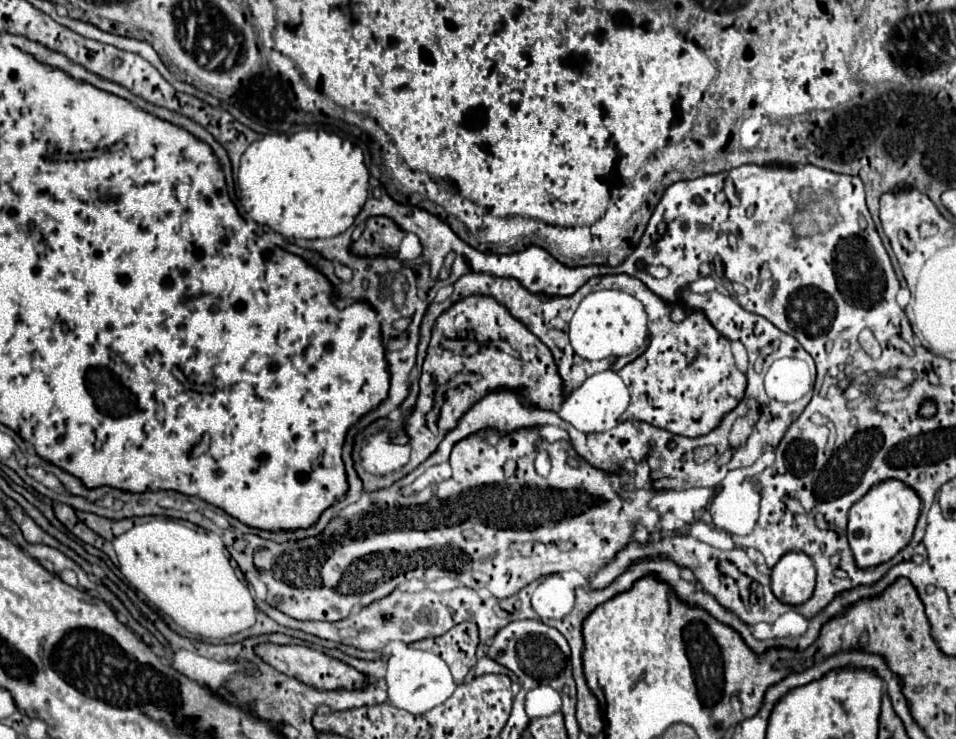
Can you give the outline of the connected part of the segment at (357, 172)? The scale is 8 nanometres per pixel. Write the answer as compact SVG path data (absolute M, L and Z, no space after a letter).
M304 128L295 134L271 134L253 142L241 156L239 192L249 216L285 238L331 238L353 226L367 200L369 172L363 150L333 132Z

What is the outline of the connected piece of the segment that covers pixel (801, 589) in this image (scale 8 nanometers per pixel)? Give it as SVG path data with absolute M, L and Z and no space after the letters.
M791 550L771 568L773 594L785 604L803 604L815 588L815 566L805 552Z

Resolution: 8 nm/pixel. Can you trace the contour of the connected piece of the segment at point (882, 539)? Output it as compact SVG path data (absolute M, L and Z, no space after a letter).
M883 480L875 484L849 510L847 538L857 566L869 568L891 560L901 548L909 544L919 514L921 514L921 498L911 486L903 484L901 480Z

